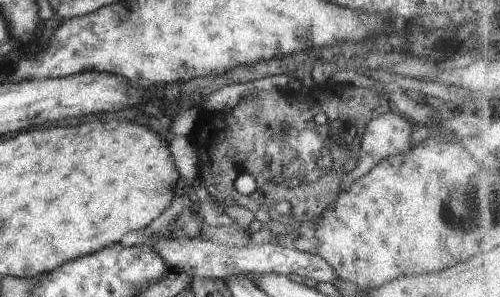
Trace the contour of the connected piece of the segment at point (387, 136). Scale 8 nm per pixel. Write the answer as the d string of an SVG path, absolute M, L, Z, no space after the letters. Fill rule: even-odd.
M387 112L371 118L365 126L361 147L376 160L395 157L411 149L411 132L415 129L407 117Z

